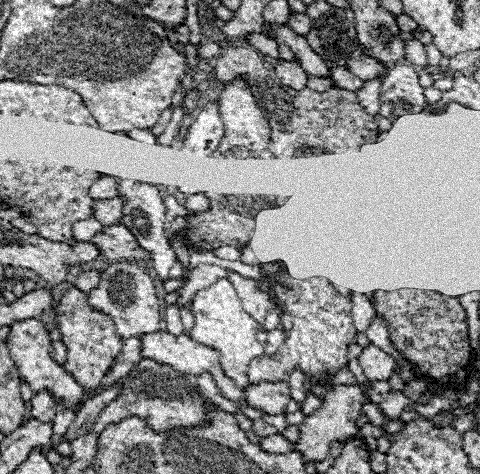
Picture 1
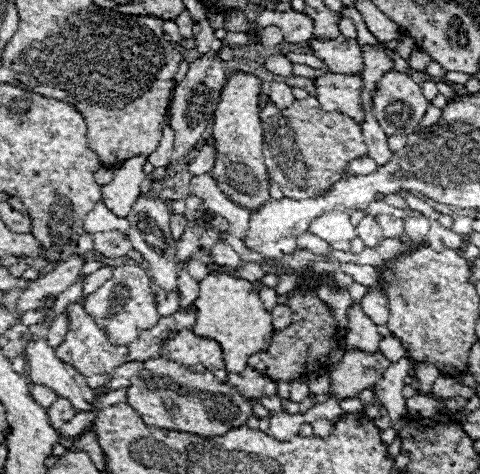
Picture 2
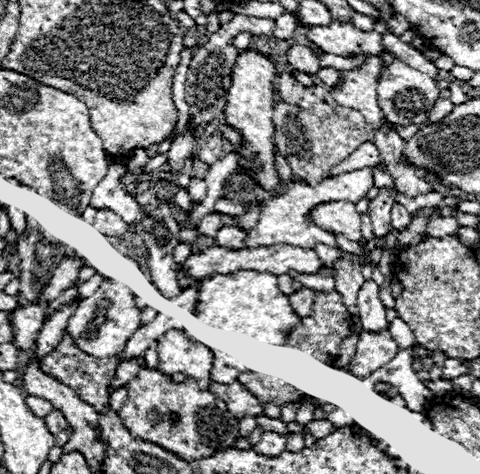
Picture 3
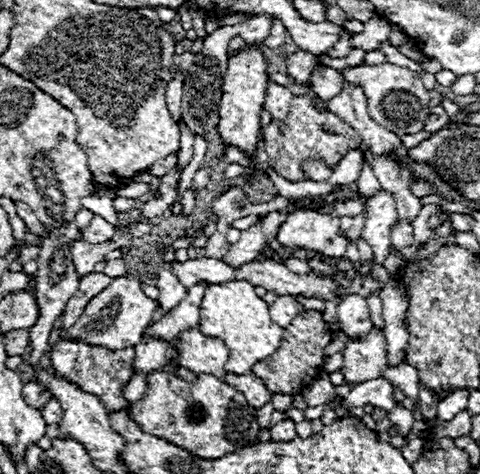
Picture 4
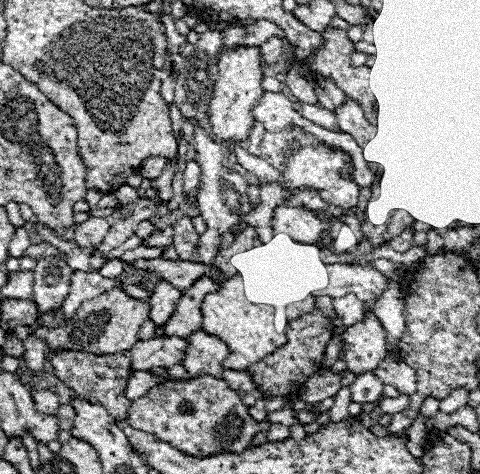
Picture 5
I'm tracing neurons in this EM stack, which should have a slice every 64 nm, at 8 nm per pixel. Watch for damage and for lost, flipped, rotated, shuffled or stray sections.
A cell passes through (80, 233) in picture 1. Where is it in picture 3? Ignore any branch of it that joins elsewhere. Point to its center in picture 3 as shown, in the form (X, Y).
(108, 194)

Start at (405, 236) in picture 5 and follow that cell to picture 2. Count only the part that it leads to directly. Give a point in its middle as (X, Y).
(393, 227)

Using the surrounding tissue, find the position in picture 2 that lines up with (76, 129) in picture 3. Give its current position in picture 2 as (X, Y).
(70, 144)

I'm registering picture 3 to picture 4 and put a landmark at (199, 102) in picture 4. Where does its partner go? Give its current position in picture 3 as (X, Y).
(204, 86)

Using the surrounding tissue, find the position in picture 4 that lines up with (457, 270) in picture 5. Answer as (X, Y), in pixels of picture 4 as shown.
(466, 267)

